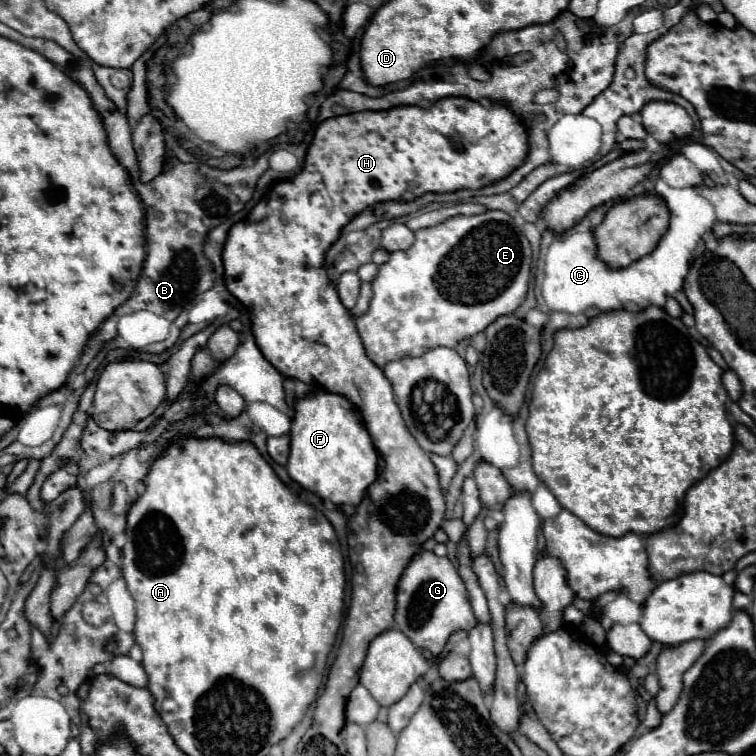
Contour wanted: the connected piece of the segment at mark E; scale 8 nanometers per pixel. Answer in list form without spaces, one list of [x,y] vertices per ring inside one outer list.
[[[485,211],[481,215],[473,215],[473,217],[465,217],[465,215],[459,215],[459,217],[451,217],[447,219],[445,223],[437,225],[437,227],[429,227],[429,229],[419,229],[415,233],[415,243],[407,249],[407,251],[397,251],[397,253],[391,253],[389,261],[383,263],[379,267],[379,273],[377,277],[373,279],[373,299],[369,303],[369,309],[361,315],[361,317],[355,317],[355,325],[357,325],[357,333],[363,341],[363,347],[365,347],[365,353],[367,357],[377,365],[377,367],[385,367],[389,361],[397,361],[397,359],[405,359],[405,357],[421,357],[421,353],[427,353],[429,349],[435,349],[435,347],[451,347],[455,349],[459,341],[463,339],[469,339],[477,333],[481,333],[489,323],[493,323],[497,317],[501,315],[509,315],[513,313],[525,299],[527,295],[527,283],[529,283],[529,275],[531,275],[531,247],[529,247],[529,241],[523,237],[517,235],[517,227],[515,227],[515,221],[513,217],[509,217],[507,213],[503,211]]]

